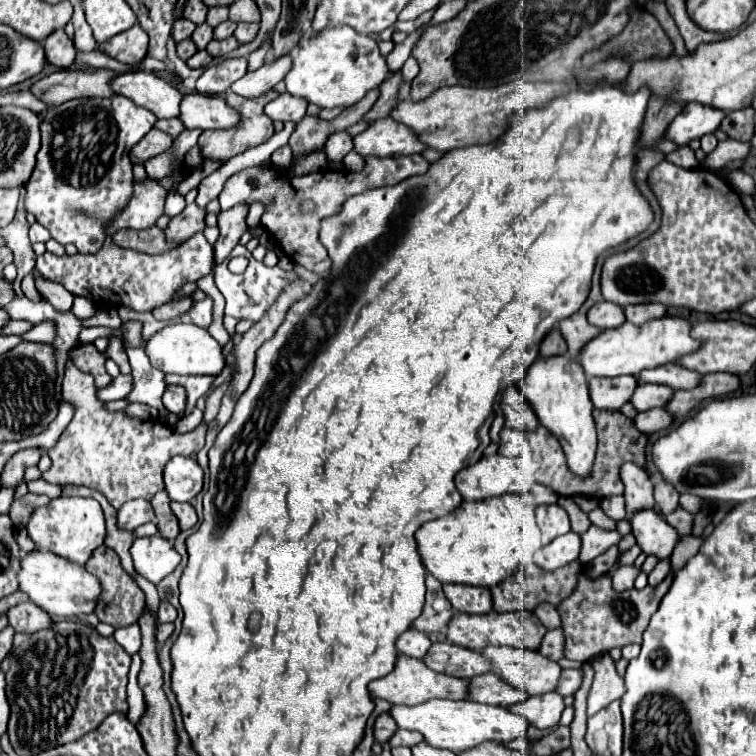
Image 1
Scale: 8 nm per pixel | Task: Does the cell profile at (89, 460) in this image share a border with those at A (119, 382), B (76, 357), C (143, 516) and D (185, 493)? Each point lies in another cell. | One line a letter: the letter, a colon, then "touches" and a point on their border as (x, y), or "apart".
A: touches (97, 396)
B: touches (83, 372)
C: touches (134, 499)
D: touches (165, 466)

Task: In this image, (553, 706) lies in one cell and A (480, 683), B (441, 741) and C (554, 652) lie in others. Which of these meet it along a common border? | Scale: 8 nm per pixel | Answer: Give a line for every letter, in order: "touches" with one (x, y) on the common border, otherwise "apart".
A: touches (519, 702)
B: touches (519, 715)
C: apart

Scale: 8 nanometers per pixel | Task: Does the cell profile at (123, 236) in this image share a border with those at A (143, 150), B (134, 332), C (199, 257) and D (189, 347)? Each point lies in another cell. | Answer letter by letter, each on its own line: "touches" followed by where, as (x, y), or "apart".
A: apart
B: apart
C: touches (139, 251)
D: apart

